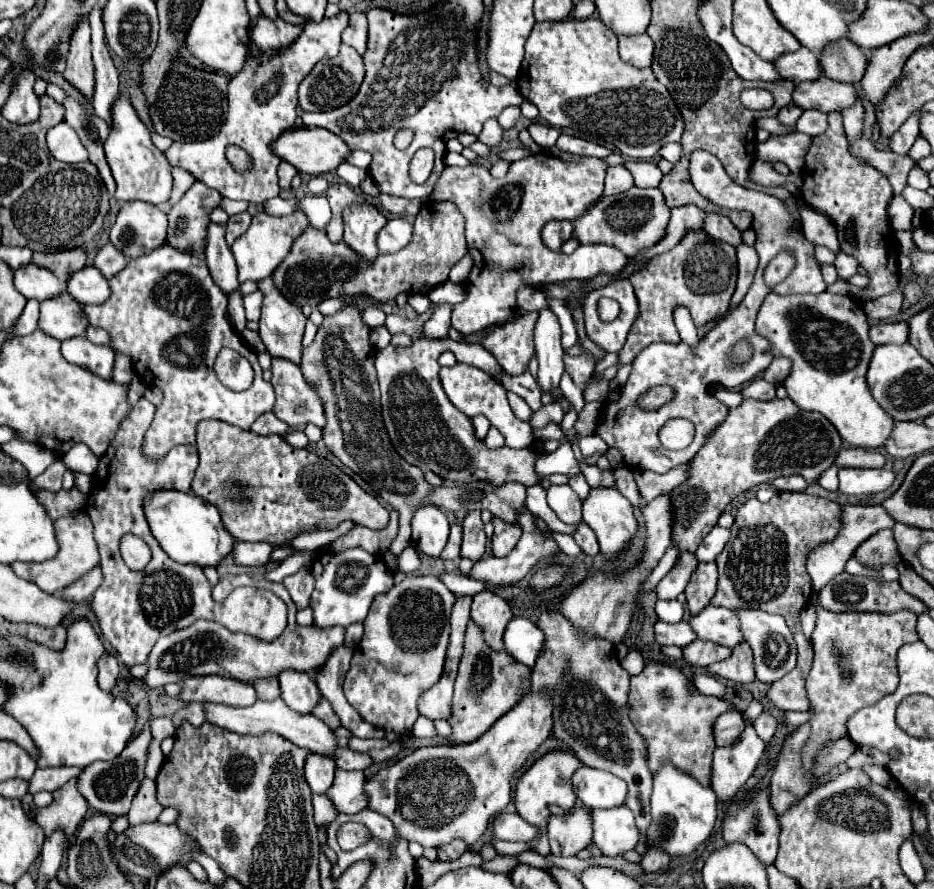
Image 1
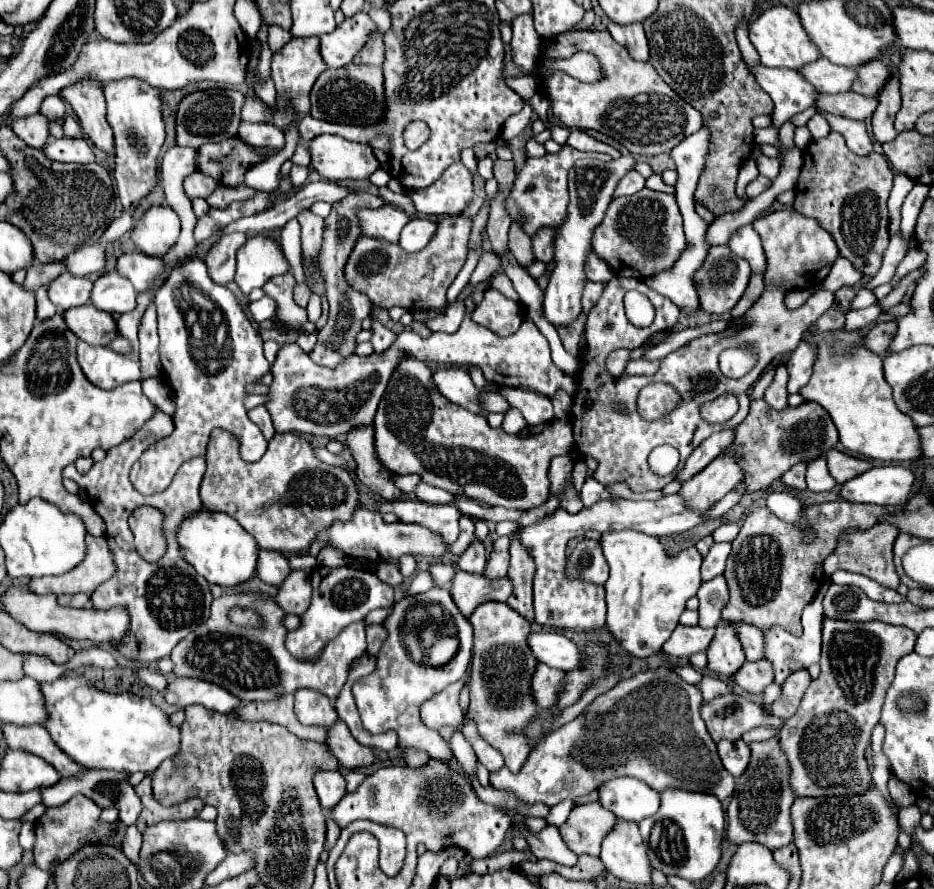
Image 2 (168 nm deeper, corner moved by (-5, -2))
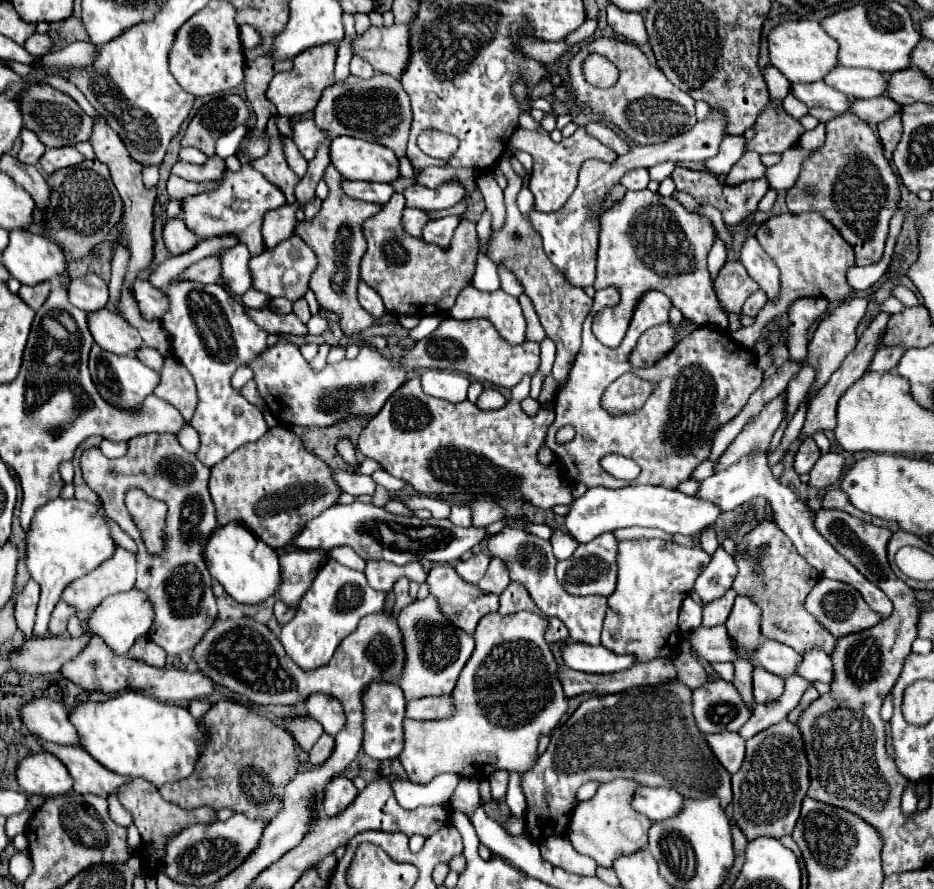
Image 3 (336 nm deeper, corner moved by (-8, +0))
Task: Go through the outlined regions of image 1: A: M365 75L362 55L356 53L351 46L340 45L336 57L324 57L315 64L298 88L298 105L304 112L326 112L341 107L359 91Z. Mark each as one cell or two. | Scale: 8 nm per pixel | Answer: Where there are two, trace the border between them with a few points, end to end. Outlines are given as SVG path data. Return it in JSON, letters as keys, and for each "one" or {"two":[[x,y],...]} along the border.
{"A":"one"}

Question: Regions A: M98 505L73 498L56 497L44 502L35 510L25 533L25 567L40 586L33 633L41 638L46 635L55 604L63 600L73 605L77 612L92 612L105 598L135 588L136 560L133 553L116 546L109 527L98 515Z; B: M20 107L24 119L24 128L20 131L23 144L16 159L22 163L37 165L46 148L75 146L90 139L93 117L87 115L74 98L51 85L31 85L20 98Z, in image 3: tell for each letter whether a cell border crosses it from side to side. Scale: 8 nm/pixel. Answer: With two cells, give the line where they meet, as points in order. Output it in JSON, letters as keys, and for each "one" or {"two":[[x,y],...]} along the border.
{"A":{"two":[[116,546],[114,551],[94,569],[72,580],[61,591],[61,599]]},"B":{"two":[[24,128],[29,128],[45,148]]}}

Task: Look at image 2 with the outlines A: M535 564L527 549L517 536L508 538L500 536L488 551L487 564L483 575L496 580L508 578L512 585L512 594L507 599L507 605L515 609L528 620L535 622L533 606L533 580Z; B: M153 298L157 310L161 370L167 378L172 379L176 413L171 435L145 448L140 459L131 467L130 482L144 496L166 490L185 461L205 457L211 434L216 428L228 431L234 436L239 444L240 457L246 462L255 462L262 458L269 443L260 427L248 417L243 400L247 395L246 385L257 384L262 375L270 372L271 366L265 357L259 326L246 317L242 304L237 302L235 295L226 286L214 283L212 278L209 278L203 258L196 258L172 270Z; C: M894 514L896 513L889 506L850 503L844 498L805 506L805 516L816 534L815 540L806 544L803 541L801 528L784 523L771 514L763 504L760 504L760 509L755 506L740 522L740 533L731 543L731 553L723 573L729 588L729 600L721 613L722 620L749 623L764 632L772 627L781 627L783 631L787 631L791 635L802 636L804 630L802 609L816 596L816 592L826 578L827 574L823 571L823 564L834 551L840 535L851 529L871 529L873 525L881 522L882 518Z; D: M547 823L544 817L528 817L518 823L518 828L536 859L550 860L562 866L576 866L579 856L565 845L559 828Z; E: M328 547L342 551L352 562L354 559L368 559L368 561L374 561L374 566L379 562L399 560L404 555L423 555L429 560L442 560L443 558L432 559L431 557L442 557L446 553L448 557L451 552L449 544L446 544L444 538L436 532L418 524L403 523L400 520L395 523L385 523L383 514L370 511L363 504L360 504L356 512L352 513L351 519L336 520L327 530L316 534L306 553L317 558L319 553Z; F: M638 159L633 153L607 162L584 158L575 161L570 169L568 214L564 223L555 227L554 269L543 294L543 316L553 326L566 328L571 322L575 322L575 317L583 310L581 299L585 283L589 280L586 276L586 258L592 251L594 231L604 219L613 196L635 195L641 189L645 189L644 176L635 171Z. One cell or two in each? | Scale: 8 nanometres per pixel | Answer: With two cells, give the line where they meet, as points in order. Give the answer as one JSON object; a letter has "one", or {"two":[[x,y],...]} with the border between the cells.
{"A":{"two":[[511,538],[508,548],[507,577]]},"B":"one","C":"one","D":{"two":[[522,821],[531,833],[547,826]]},"E":"one","F":{"two":[[634,170],[630,170],[616,184],[613,195]]}}

